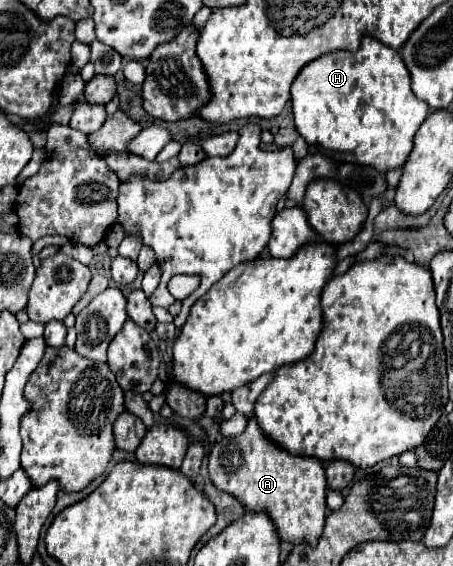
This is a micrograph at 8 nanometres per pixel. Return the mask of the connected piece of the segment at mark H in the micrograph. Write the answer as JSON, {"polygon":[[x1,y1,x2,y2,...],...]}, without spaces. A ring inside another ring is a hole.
{"polygon":[[364,36,356,54,330,52,300,70,292,84,292,114,298,134,306,140,306,144,320,146,324,156,328,154,328,158,340,162,372,166,384,174,406,162,414,134,428,116,428,104,414,96,410,88,410,72,404,66,402,54,372,36]]}

